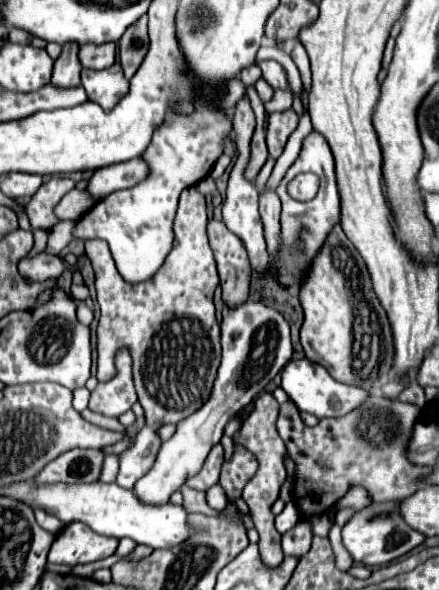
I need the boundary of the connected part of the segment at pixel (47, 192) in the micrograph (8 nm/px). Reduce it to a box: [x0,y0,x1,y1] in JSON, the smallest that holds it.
[27,177,75,231]

